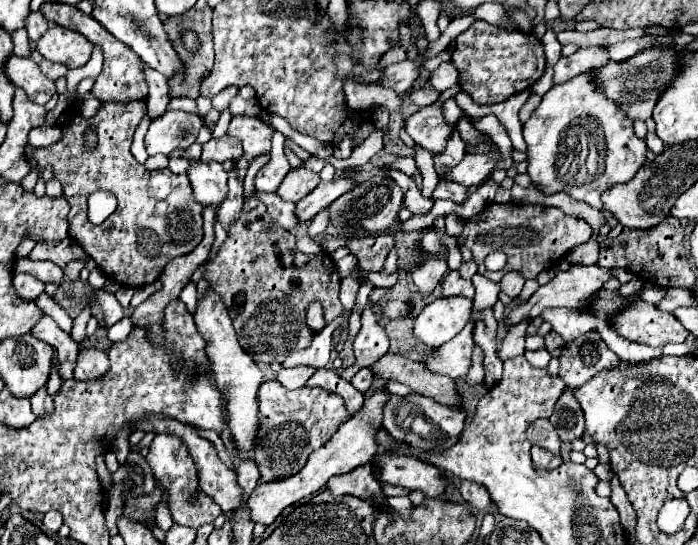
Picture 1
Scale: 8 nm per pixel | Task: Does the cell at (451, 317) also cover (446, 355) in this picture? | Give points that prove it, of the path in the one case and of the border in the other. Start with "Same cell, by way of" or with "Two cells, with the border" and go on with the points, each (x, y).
Two cells, with the border (433, 348), (441, 347), (444, 343), (451, 341), (471, 320)

